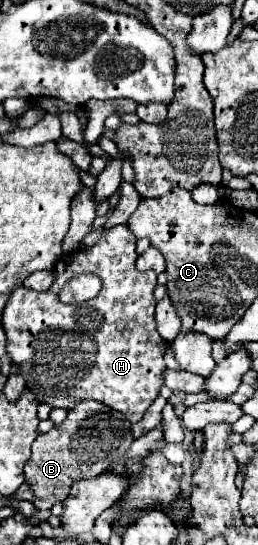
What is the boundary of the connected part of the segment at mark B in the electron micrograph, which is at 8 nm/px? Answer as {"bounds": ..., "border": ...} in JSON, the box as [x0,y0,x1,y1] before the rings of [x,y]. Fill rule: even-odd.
{"bounds":[24,401,134,509],"border":[[[80,401],[68,417],[56,425],[52,431],[42,433],[32,443],[32,457],[28,459],[24,473],[26,481],[34,491],[34,505],[38,509],[52,509],[54,503],[64,501],[70,495],[70,487],[84,479],[96,477],[110,469],[114,461],[120,461],[126,455],[126,449],[134,443],[130,433],[132,423],[118,411],[100,405],[98,401]]]}

